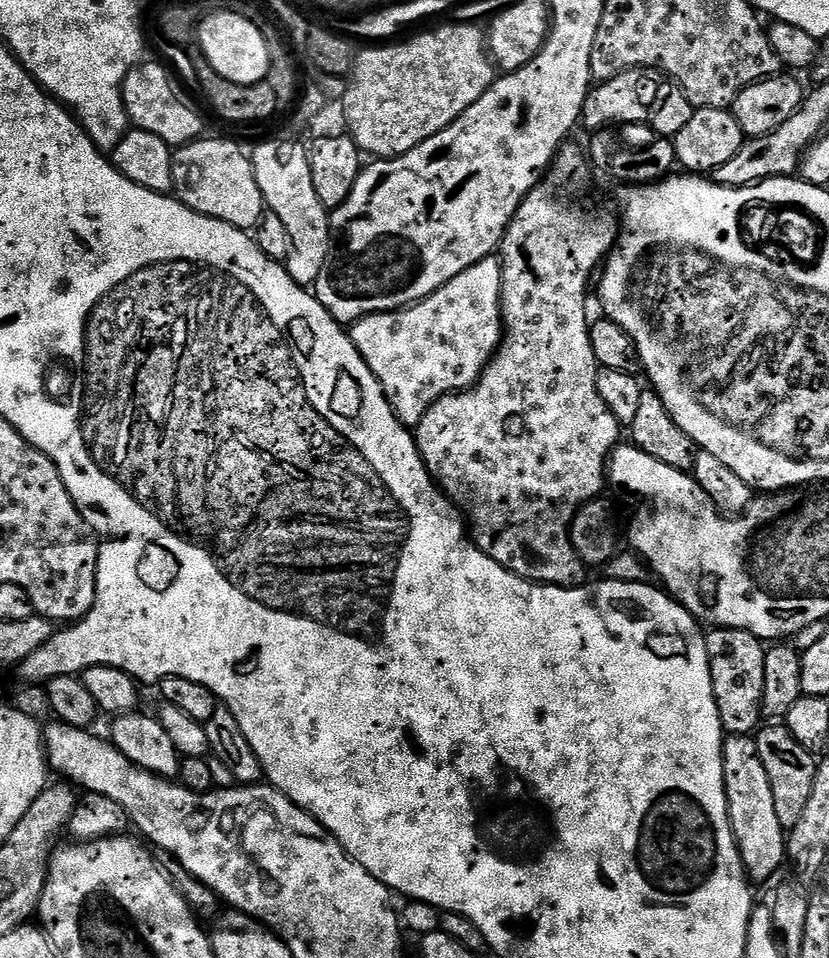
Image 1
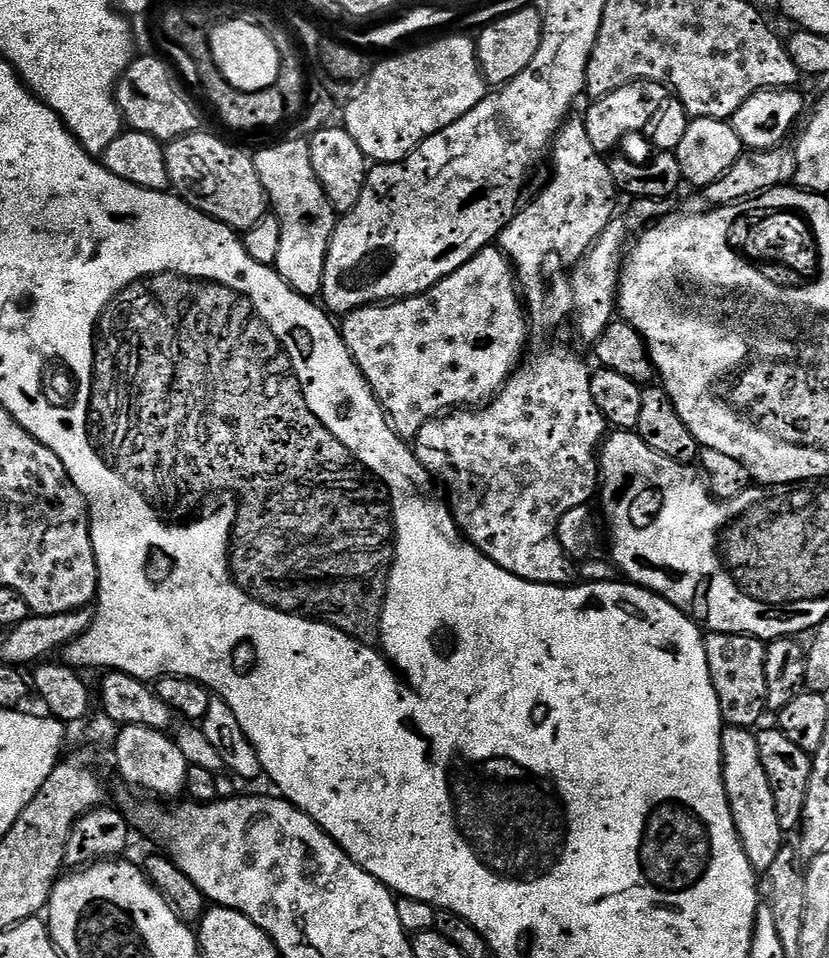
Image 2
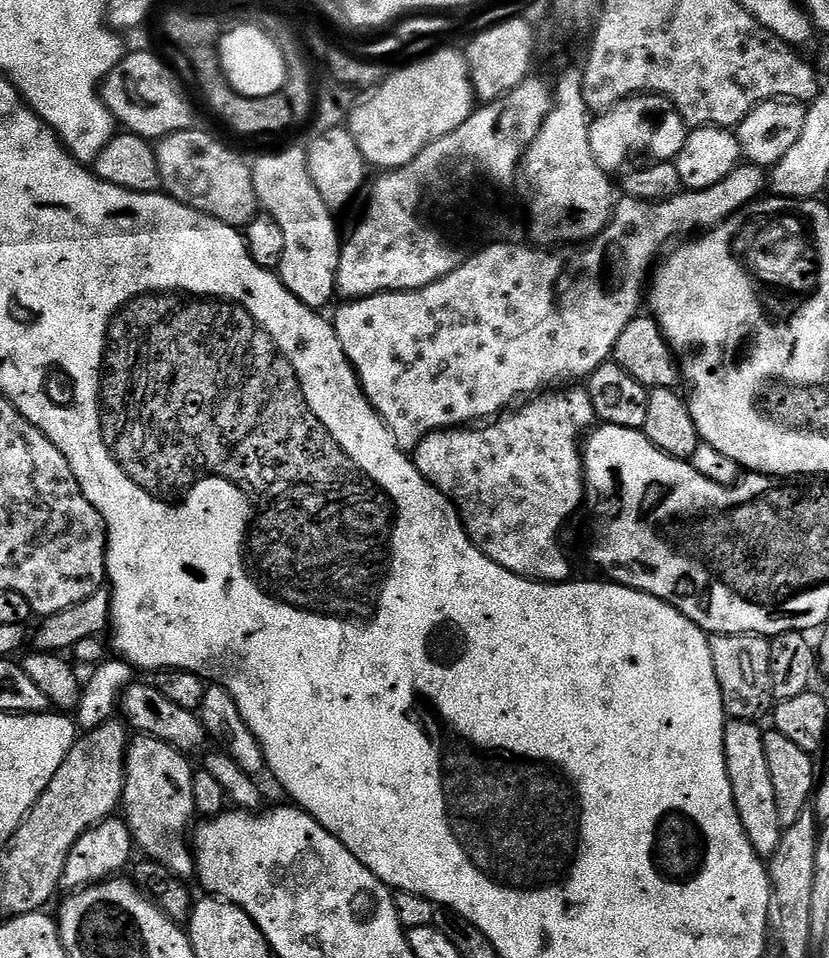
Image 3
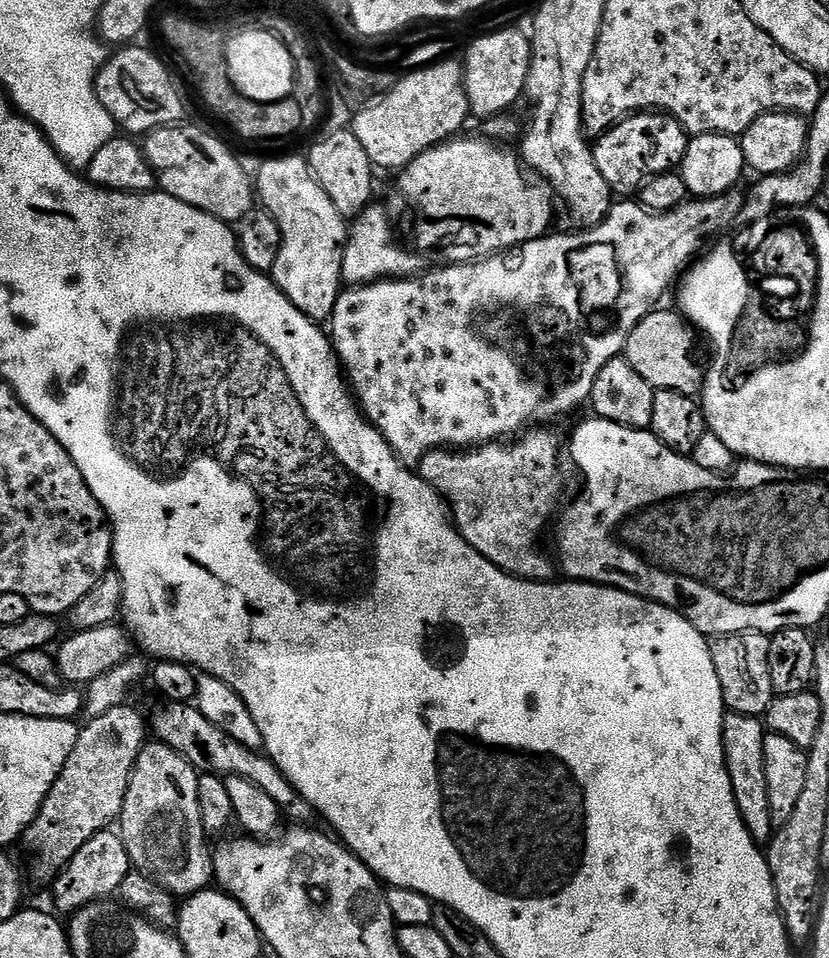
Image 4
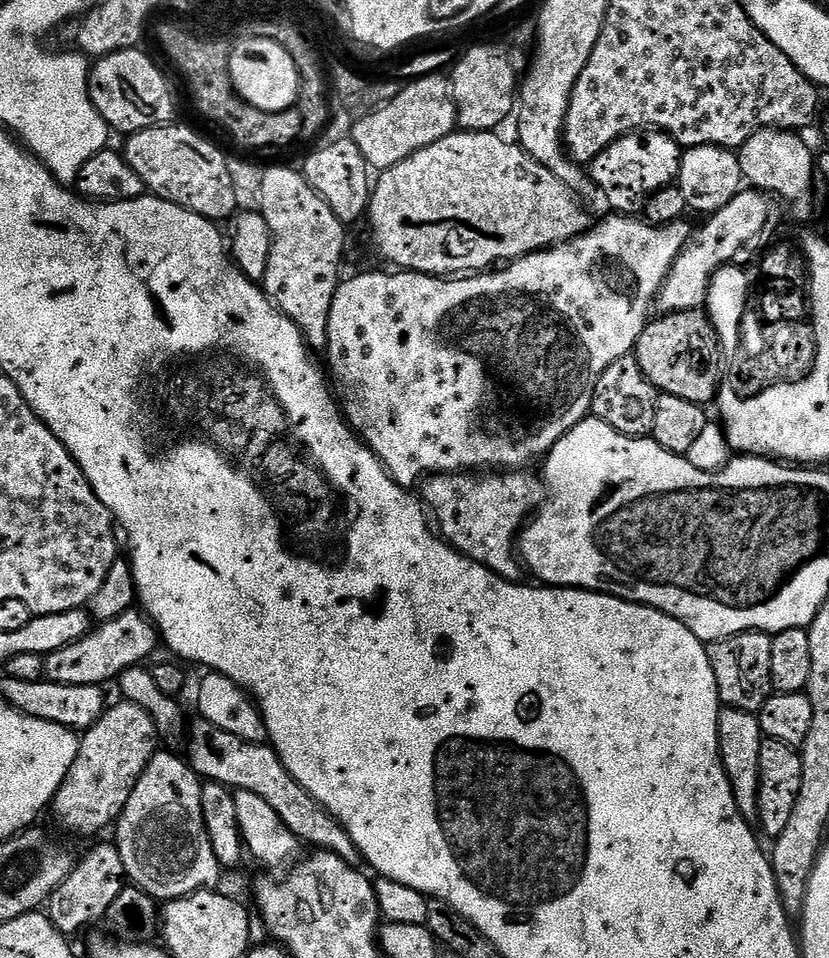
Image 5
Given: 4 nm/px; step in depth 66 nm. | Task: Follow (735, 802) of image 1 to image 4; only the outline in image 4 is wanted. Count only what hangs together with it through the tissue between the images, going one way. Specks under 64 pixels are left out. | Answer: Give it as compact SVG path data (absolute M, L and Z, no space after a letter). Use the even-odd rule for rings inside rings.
M728 712L724 717L722 742L724 743L724 761L732 783L732 793L738 802L738 810L742 814L742 822L746 830L750 830L750 834L758 842L771 840L774 831L774 817L768 798L766 766L764 765L765 735L766 724L759 716L743 716L737 712Z

